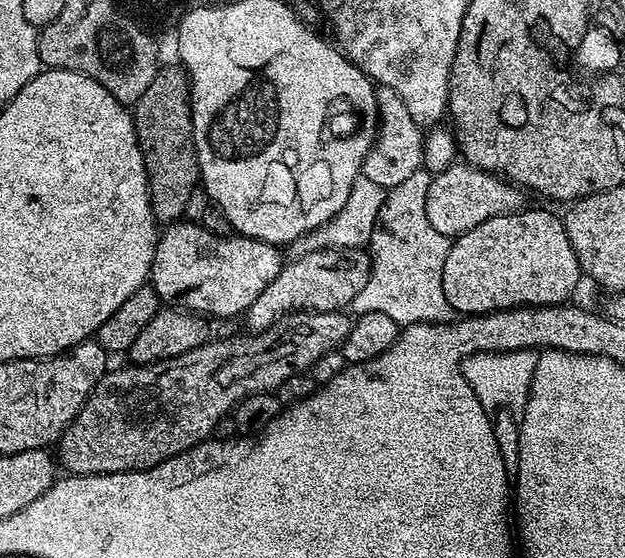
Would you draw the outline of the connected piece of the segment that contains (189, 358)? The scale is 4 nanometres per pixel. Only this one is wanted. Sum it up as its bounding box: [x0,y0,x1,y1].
[57,310,352,476]

